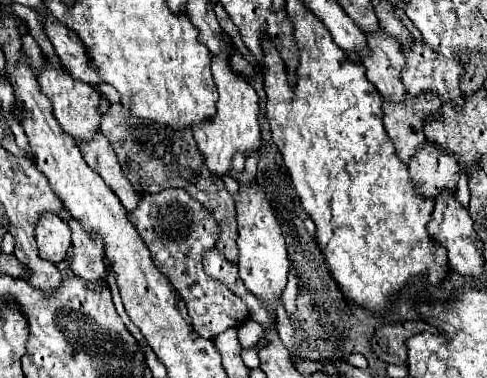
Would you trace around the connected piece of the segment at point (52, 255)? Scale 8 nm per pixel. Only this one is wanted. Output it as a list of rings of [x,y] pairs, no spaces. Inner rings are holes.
[[[44,214],[44,218],[40,218],[36,226],[36,242],[38,242],[40,258],[58,264],[66,258],[66,252],[72,246],[70,228],[58,216]]]

